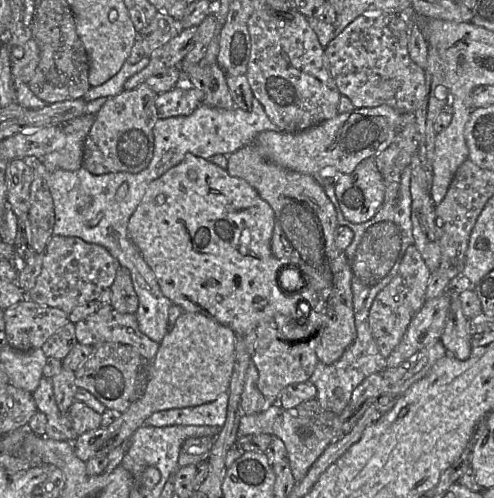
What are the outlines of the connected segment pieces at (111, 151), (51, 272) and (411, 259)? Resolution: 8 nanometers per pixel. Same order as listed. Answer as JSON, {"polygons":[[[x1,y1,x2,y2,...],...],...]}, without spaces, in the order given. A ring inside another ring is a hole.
{"polygons":[[[145,83,110,97,95,115,85,139,83,167,93,175,115,172,139,173,150,164,154,154,152,105,158,94]],[[53,235,43,252,42,269,36,279,35,286,25,293,25,297,41,306,59,308,69,315,75,307,97,300,99,295,112,285,120,267,117,259,100,245,87,243,78,237]],[[410,245,395,277,377,294,369,312,369,323,376,345,386,359,400,343,411,320,426,301,425,291,431,272,415,245]]]}

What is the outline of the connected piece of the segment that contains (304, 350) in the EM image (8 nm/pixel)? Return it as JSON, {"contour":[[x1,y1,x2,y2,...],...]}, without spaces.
{"contour":[[263,322,257,326,251,360,258,370,259,390,267,399,267,403,277,403,282,390,288,385,308,382,319,363,311,337,308,341,295,344,288,342,287,338,276,329,274,322]]}

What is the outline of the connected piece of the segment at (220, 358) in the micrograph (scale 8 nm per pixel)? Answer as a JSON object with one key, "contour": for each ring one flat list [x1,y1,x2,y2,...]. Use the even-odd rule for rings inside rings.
{"contour":[[183,311,159,343,156,356,147,362,147,383,143,395,110,426,78,436,72,443,76,456,84,462,107,456,128,441,153,413,199,406,228,392,234,371,236,339,237,335,231,328,200,313]]}

